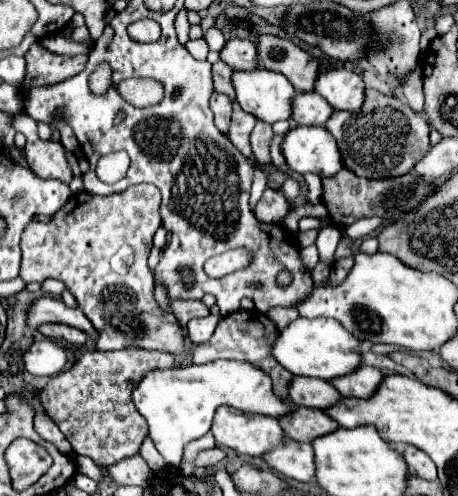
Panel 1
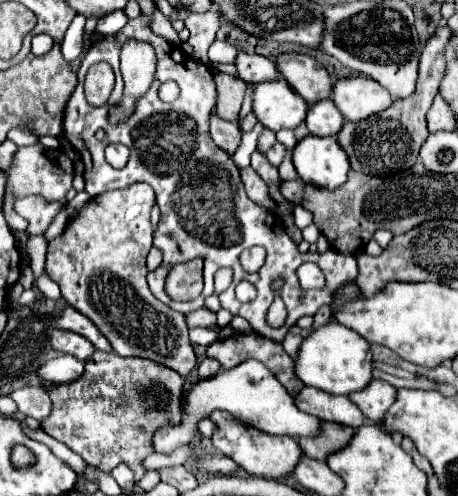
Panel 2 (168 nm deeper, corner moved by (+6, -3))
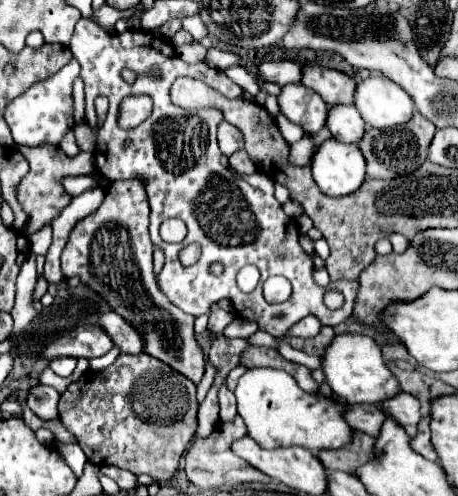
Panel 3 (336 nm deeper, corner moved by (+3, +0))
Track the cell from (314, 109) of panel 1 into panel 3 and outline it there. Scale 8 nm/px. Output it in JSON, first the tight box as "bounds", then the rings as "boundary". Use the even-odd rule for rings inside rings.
{"bounds":[327,106,367,142],"boundary":[[[331,106],[327,114],[327,128],[331,130],[333,138],[339,142],[355,142],[363,136],[367,130],[367,124],[363,124],[363,118],[355,110],[355,106]]]}

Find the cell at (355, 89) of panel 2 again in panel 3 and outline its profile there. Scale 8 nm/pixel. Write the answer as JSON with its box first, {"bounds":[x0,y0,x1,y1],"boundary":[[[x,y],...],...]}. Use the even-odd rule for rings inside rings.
{"bounds":[353,76,415,128],"boundary":[[[371,76],[357,82],[353,106],[359,110],[365,124],[373,128],[405,124],[415,110],[409,94],[385,76]]]}

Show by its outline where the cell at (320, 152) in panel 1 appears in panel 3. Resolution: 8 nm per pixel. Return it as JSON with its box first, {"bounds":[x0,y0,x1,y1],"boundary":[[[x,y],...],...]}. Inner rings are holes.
{"bounds":[311,138,365,196],"boundary":[[[335,138],[323,142],[311,156],[311,174],[317,186],[327,196],[347,196],[365,180],[365,158],[357,144],[343,144]]]}

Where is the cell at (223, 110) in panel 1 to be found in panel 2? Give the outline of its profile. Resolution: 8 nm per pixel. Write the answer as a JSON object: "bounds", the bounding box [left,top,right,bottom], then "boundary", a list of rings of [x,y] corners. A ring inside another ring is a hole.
{"bounds":[210,112,240,157],"boundary":[[[214,112],[210,116],[210,135],[216,145],[220,145],[230,157],[240,145],[240,129],[232,121],[220,119]]]}

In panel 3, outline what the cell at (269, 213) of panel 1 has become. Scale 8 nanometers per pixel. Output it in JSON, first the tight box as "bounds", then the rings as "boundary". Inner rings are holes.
{"bounds":[229,150,257,174],"boundary":[[[239,150],[239,152],[235,152],[233,156],[229,156],[229,164],[231,164],[231,168],[233,168],[235,172],[239,172],[239,174],[253,174],[253,172],[257,172],[253,160],[249,158],[249,154],[247,154],[245,150]]]}

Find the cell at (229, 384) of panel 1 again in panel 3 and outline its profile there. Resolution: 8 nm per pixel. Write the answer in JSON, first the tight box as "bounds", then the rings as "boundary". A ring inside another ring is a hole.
{"bounds":[235,368,351,452],"boundary":[[[249,368],[235,388],[239,416],[247,426],[247,434],[263,448],[303,446],[311,452],[341,448],[351,440],[351,426],[343,420],[343,408],[321,392],[303,392],[293,376],[275,368]]]}

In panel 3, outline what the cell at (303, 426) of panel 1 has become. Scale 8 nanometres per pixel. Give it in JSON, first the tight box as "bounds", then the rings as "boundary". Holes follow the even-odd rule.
{"bounds":[317,430,373,474],"boundary":[[[353,430],[351,442],[347,446],[337,450],[321,450],[317,456],[327,470],[343,470],[353,474],[359,464],[371,458],[371,452],[373,452],[373,438]]]}

